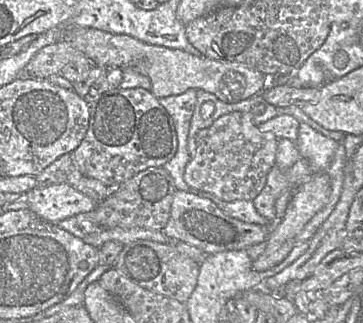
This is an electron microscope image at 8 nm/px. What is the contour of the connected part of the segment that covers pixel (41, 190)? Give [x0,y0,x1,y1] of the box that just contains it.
[23,183,97,223]

